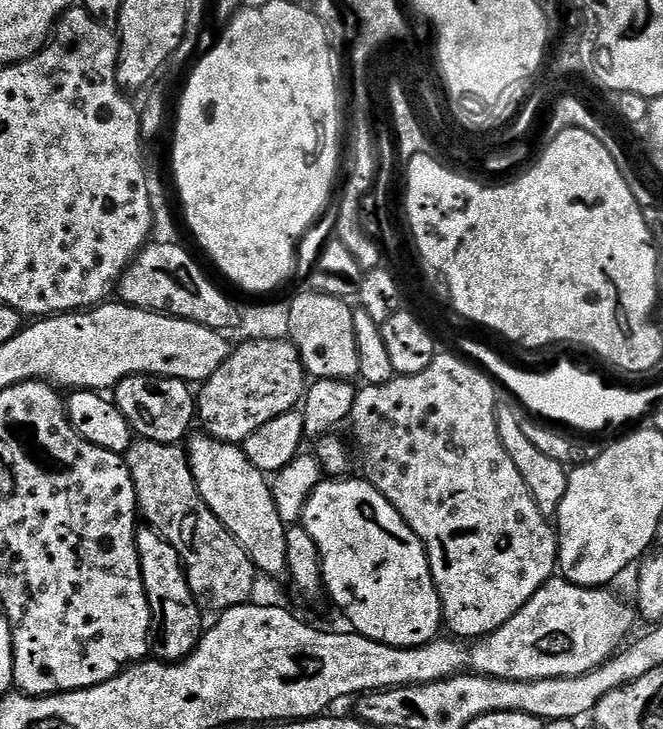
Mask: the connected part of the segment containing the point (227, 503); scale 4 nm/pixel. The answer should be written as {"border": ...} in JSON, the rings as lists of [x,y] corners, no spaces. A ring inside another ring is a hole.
{"border":[[[207,434],[199,435],[193,435],[186,444],[188,465],[194,474],[198,494],[206,502],[206,506],[210,506],[218,522],[222,522],[222,526],[226,526],[226,530],[240,543],[242,550],[246,550],[257,573],[283,577],[288,571],[288,528],[278,514],[269,477],[260,472],[258,466],[250,462],[250,458],[246,458],[241,445],[228,444],[225,440],[216,440]]]}

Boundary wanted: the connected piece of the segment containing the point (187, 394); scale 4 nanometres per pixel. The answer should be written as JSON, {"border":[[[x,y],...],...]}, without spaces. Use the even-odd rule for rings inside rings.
{"border":[[[128,376],[116,384],[114,403],[139,439],[179,445],[193,431],[192,420],[194,424],[198,416],[197,397],[188,388],[185,381],[165,376]]]}

